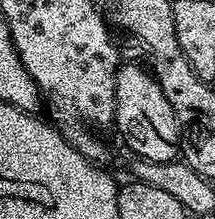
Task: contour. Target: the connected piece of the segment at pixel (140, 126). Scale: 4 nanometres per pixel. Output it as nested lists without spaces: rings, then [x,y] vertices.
[[[123,63],[116,74],[114,124],[122,131],[126,144],[137,159],[148,162],[172,162],[180,156],[180,129],[178,119],[164,98],[164,90],[156,82],[153,72],[141,63]]]

